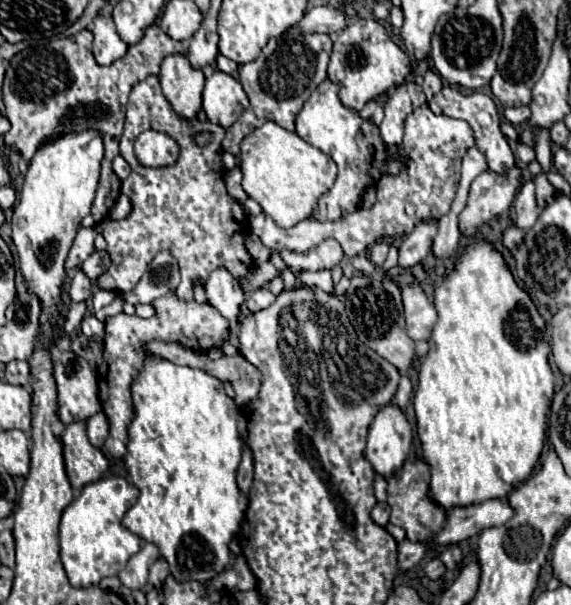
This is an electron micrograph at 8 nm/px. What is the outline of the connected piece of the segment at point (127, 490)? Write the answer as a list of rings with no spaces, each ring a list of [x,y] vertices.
[[[106,477],[84,485],[78,499],[74,499],[62,513],[60,521],[60,557],[72,587],[94,585],[94,573],[114,577],[126,567],[126,561],[140,549],[140,539],[122,527],[124,513],[136,503],[138,489],[122,477]]]

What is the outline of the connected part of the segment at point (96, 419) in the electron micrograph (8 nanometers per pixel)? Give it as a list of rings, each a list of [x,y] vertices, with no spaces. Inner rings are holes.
[[[98,413],[94,417],[88,419],[86,423],[88,427],[88,439],[94,447],[102,447],[104,445],[104,439],[108,437],[108,421],[106,421],[106,415],[104,413]]]

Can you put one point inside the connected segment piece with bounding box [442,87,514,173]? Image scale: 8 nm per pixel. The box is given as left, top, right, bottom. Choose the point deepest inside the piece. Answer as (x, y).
(479, 112)

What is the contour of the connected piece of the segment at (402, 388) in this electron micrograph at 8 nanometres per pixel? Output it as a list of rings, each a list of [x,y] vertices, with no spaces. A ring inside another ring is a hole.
[[[401,376],[398,391],[396,391],[396,397],[394,397],[394,403],[400,407],[400,409],[404,409],[406,405],[408,405],[408,401],[410,401],[410,397],[412,397],[412,383],[406,376]]]

